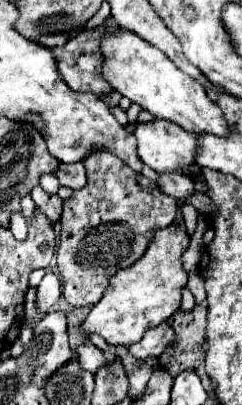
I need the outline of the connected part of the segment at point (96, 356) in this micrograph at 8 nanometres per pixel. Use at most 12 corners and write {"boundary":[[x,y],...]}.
{"boundary":[[92,343],[76,349],[80,365],[90,373],[108,363]]}

